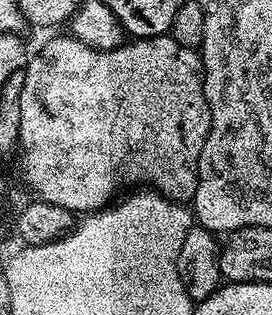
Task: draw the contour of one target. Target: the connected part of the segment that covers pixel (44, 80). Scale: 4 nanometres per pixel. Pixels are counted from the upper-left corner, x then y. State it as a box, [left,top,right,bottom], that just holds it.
[16,35,209,215]

